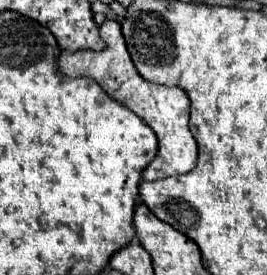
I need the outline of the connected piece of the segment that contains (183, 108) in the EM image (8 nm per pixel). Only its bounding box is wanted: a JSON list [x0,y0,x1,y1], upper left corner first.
[59,20,197,180]

